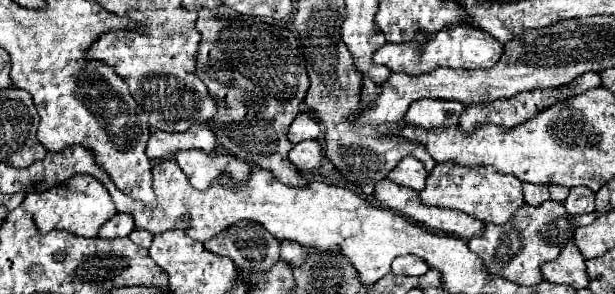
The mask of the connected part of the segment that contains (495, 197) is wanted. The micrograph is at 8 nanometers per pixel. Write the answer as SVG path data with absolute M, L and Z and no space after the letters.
M437 163L433 173L427 177L425 189L419 193L425 205L457 209L477 217L483 223L507 223L513 213L523 205L521 181L511 175L503 175L493 167L461 167L457 163Z

